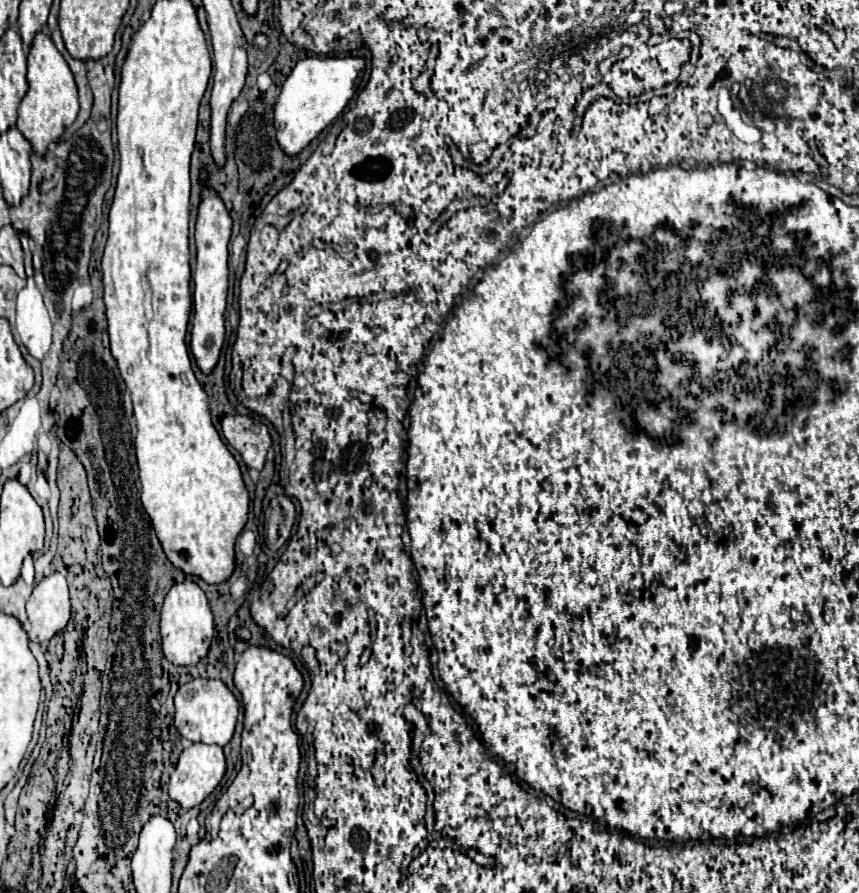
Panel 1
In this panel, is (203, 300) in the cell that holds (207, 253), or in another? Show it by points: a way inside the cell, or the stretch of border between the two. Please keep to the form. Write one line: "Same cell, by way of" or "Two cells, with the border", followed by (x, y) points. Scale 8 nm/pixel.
Same cell, by way of (210, 278)

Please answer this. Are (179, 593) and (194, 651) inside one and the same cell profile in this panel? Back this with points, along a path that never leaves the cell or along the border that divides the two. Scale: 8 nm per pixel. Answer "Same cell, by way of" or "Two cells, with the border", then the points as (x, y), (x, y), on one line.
Same cell, by way of (181, 622)

